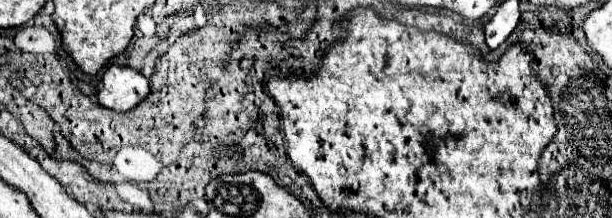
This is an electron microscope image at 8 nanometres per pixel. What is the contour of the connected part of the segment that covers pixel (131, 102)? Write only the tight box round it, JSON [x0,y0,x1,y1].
[98,66,150,112]

